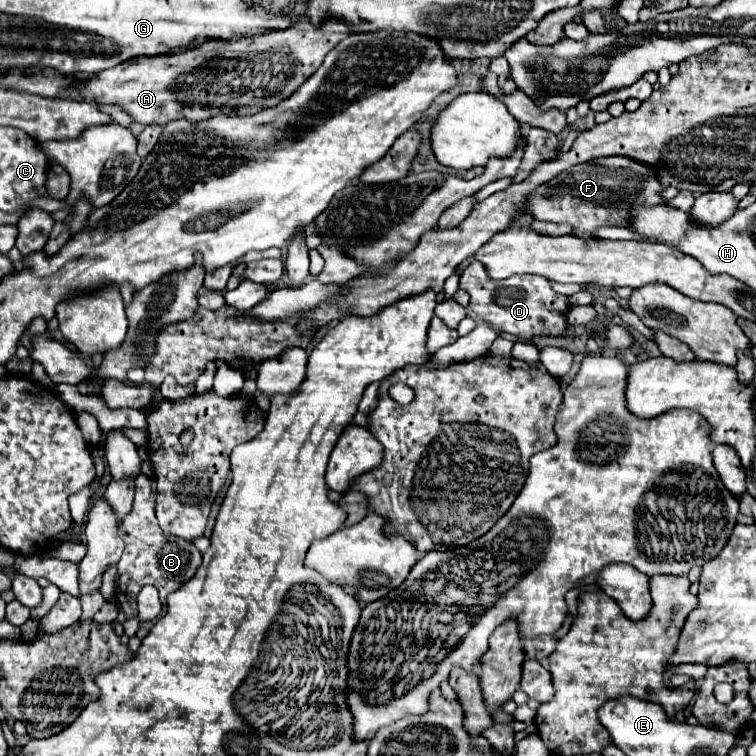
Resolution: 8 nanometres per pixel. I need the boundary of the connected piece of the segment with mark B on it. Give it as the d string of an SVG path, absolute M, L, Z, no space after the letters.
M140 474L140 478L136 478L136 496L134 496L134 506L132 510L122 518L120 524L120 536L126 544L122 558L118 560L118 592L116 592L116 602L118 608L124 612L126 618L136 616L136 596L142 590L142 586L152 584L162 598L164 610L166 610L166 596L174 590L178 590L184 582L188 582L198 566L202 564L202 554L198 552L198 548L182 538L172 538L166 536L160 526L158 520L154 516L154 488L152 488L152 480L146 474Z

